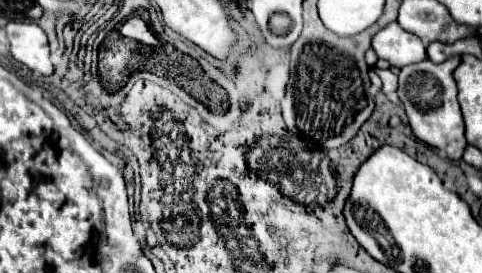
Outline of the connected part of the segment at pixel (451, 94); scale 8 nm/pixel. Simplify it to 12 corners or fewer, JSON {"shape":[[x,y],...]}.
{"shape":[[462,56],[404,66],[398,96],[414,136],[460,160],[454,70]]}

